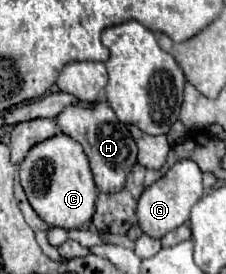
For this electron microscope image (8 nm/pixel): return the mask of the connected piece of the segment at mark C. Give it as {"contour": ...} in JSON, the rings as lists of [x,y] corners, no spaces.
{"contour":[[[60,132],[44,142],[34,144],[34,148],[30,148],[26,158],[20,162],[20,182],[26,190],[30,206],[50,226],[76,230],[90,222],[98,190],[82,146],[68,134]]]}

